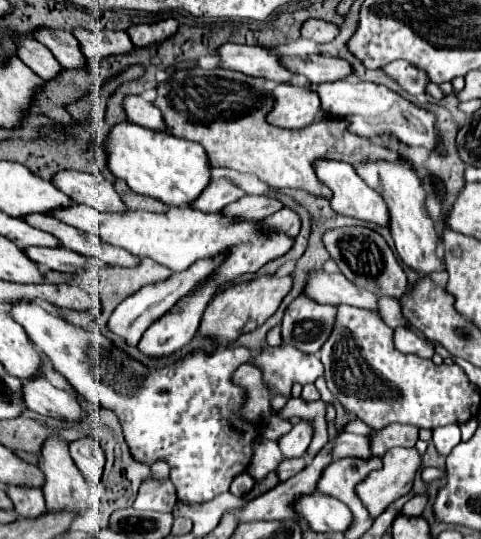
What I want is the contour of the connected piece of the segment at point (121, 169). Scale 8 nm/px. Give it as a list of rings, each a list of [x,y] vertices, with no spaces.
[[[122,121],[122,123],[116,123],[108,131],[108,137],[106,137],[106,143],[102,149],[106,153],[108,169],[116,179],[126,181],[132,191],[160,199],[166,205],[188,205],[188,203],[192,203],[210,181],[210,165],[208,165],[204,149],[194,141],[174,137],[170,133],[164,133],[164,131],[150,131],[150,129],[140,127],[136,123]]]

